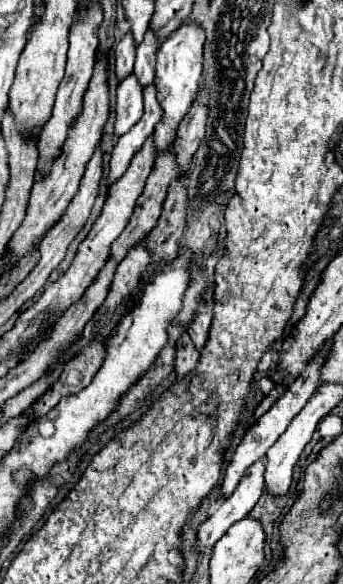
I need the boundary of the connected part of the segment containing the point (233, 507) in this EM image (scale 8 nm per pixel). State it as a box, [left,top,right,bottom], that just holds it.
[198,461,264,551]

